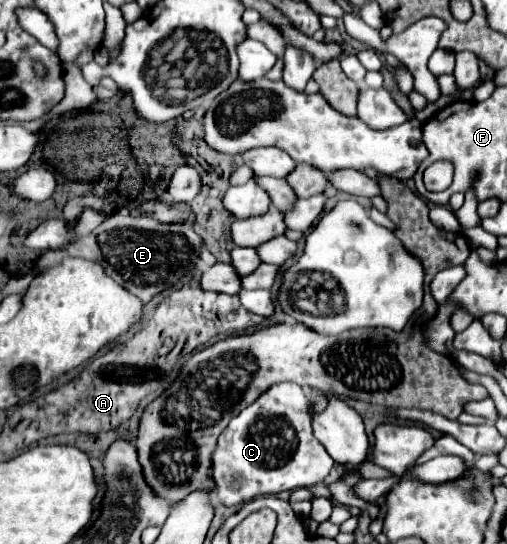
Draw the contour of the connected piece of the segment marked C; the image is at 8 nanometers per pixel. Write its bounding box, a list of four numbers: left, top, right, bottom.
[214,383,334,507]

